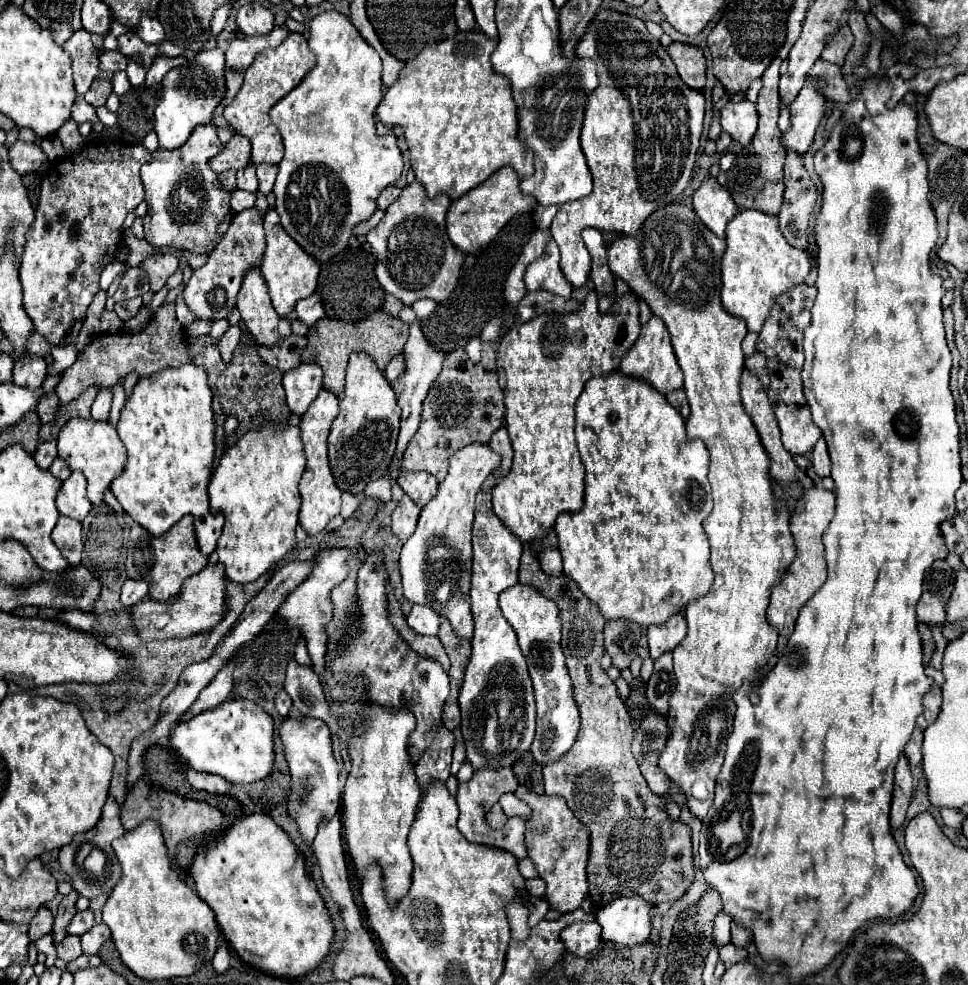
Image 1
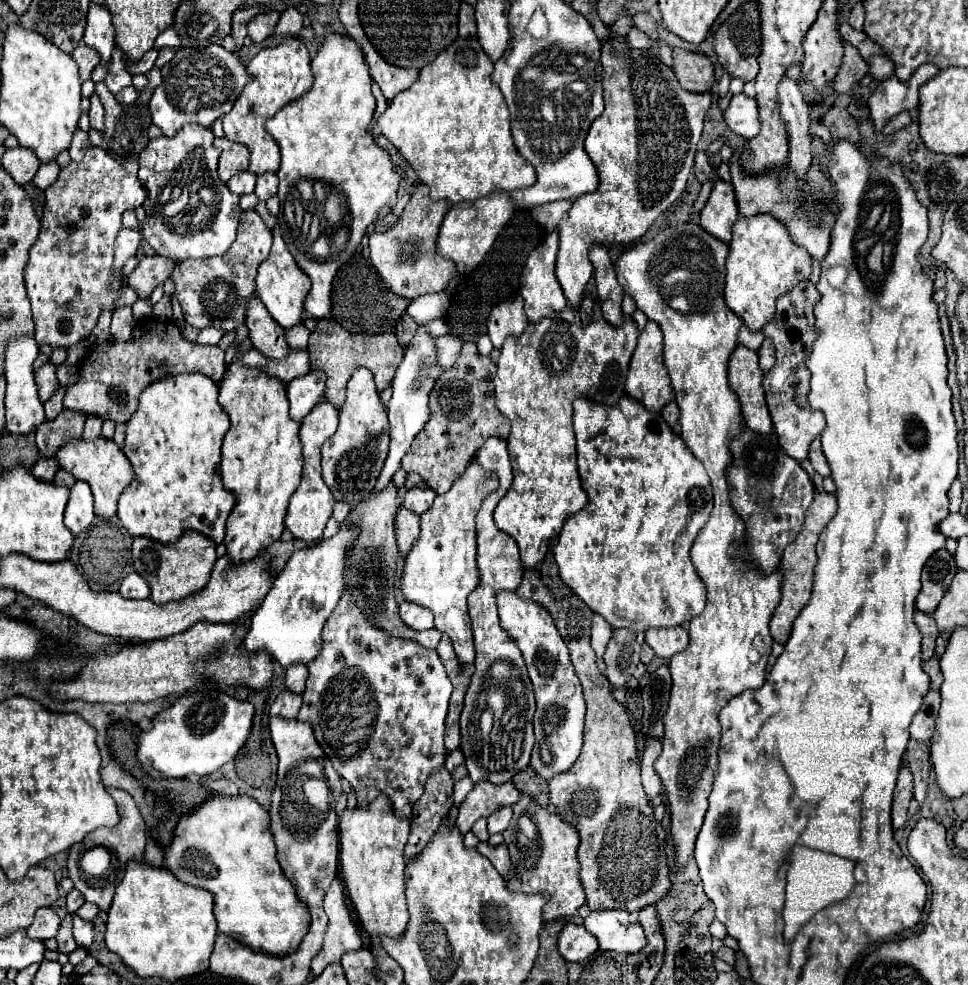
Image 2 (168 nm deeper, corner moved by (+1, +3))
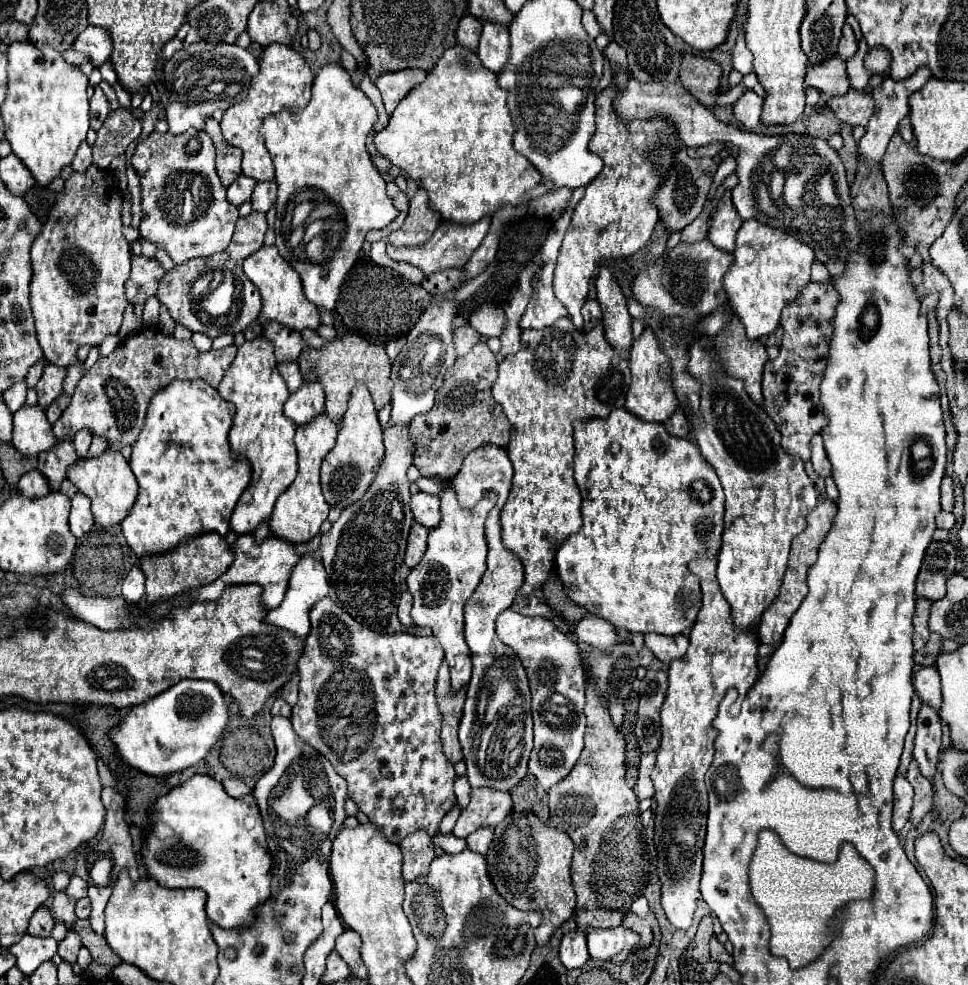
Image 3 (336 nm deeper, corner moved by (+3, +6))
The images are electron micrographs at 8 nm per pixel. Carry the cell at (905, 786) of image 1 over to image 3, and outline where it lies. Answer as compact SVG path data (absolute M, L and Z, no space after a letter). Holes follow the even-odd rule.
M895 777L895 807L893 807L893 829L901 831L909 819L913 805L913 787L911 783L903 777Z

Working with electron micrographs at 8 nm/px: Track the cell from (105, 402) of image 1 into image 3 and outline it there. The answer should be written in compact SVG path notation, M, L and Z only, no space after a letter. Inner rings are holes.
M77 433L73 437L73 445L75 445L75 451L77 451L79 457L85 457L87 455L87 449L91 445L91 439L93 437L89 437L89 433Z

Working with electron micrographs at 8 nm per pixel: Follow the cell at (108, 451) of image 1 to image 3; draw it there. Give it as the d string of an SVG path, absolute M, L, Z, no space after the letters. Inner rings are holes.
M109 449L93 459L79 459L73 469L69 469L67 479L91 499L91 511L95 517L95 523L99 527L113 527L121 525L121 521L129 515L129 509L133 507L137 499L137 479L125 461L121 453L109 453Z

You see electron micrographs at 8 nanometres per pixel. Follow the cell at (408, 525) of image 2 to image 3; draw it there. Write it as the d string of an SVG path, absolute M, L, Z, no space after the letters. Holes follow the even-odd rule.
M413 523L413 529L409 533L409 541L407 541L407 553L405 553L405 563L409 569L413 569L417 565L417 561L421 561L421 557L427 551L427 535L429 531L417 523Z

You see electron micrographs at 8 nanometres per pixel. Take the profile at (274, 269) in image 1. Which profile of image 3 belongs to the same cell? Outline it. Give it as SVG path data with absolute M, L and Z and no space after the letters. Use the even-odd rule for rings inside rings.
M261 247L253 255L249 255L243 261L243 271L251 279L251 283L259 289L261 295L261 313L259 313L259 325L277 321L289 329L313 329L317 331L321 325L319 309L307 301L303 289L301 289L301 279L297 277L297 271L279 255L277 247Z

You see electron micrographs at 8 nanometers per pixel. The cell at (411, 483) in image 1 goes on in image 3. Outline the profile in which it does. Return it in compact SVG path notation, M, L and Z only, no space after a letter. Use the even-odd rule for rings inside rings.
M415 493L411 497L411 511L413 511L413 517L417 523L421 523L423 527L427 529L435 529L441 521L441 509L439 509L441 501L439 497L435 495L429 495L429 493Z

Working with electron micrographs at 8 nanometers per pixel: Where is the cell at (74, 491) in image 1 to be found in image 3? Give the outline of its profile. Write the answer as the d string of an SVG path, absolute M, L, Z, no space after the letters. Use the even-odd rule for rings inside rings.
M77 493L77 497L73 499L73 507L71 507L71 515L69 515L69 525L71 525L71 533L75 537L83 537L93 527L91 501L83 493Z

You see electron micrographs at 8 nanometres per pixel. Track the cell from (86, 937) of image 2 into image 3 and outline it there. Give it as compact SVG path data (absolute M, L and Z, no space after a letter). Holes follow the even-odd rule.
M57 891L53 893L53 913L59 921L63 921L67 927L73 925L73 921L77 919L75 915L75 899L67 897L65 891Z

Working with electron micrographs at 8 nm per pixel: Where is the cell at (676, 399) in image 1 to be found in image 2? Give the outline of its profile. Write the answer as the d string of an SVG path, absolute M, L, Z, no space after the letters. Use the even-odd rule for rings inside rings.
M675 400L669 402L669 404L661 410L661 416L663 416L663 420L669 424L669 428L679 434L679 406L677 406Z

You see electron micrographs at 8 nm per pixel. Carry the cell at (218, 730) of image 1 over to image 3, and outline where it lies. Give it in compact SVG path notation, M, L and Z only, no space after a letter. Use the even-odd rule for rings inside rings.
M183 679L149 701L131 707L127 717L109 731L123 763L153 777L197 765L221 739L227 727L227 701L213 681Z

